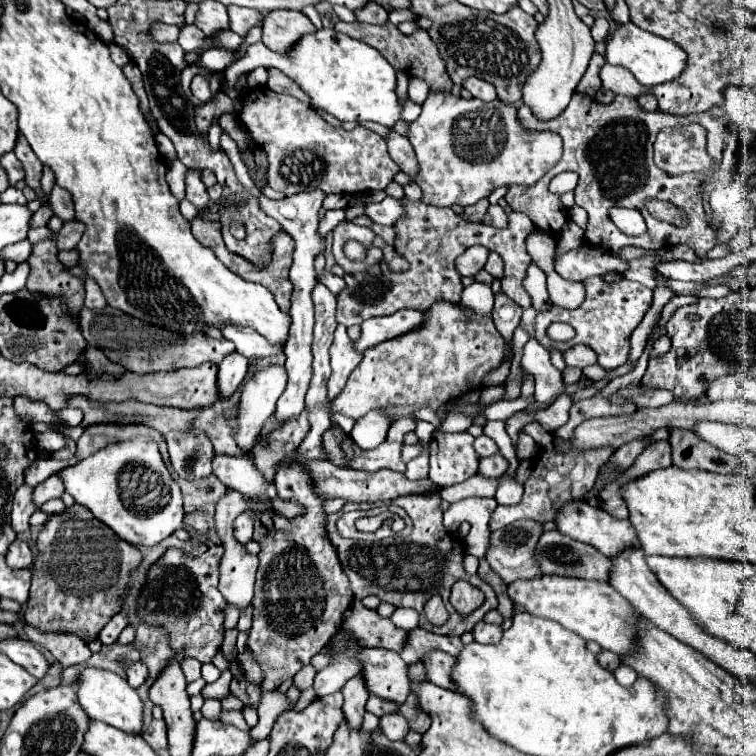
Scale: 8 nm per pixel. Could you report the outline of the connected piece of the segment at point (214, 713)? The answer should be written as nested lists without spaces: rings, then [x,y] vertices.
[[[206,699],[202,705],[202,715],[208,719],[218,719],[220,715],[220,701],[216,699]]]

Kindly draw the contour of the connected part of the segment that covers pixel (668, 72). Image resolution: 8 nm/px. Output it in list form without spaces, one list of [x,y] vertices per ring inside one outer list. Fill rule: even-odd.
[[[624,23],[624,25],[616,27],[614,33],[606,41],[606,61],[612,65],[626,67],[628,71],[632,71],[632,75],[642,85],[652,87],[652,85],[668,83],[668,81],[674,81],[676,77],[680,77],[680,73],[686,67],[686,53],[682,51],[680,45],[676,45],[670,39],[648,33],[640,27],[636,27],[634,23]]]

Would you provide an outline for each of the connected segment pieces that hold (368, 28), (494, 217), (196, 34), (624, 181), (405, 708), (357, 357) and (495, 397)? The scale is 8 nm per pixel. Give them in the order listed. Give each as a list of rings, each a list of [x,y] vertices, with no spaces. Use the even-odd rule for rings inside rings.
[[[338,21],[336,25],[336,31],[340,33],[346,33],[348,37],[354,37],[354,39],[360,39],[364,43],[368,43],[370,47],[378,49],[388,61],[390,65],[394,65],[398,71],[406,71],[414,77],[420,77],[424,81],[428,81],[430,89],[434,91],[434,87],[446,87],[446,89],[452,89],[452,79],[446,71],[446,65],[442,63],[442,57],[438,53],[438,47],[436,43],[430,39],[430,35],[422,29],[416,29],[412,35],[402,35],[398,31],[396,25],[392,23],[384,23],[384,25],[368,25],[368,23],[344,23],[344,21]]]
[[[496,204],[490,205],[487,214],[485,215],[482,222],[484,224],[493,225],[498,228],[504,228],[508,224],[508,218],[504,209]]]
[[[184,25],[182,27],[178,43],[180,43],[180,47],[184,47],[186,53],[196,51],[202,45],[202,41],[204,41],[204,35],[202,35],[202,31],[198,31],[196,25]]]
[[[574,93],[574,99],[570,101],[570,105],[566,107],[566,111],[558,117],[558,119],[552,119],[550,123],[540,123],[540,119],[534,119],[534,113],[520,105],[518,107],[518,119],[522,123],[522,127],[526,131],[552,131],[552,133],[558,133],[564,141],[564,153],[562,153],[562,159],[550,169],[550,175],[558,175],[562,173],[562,167],[574,167],[572,171],[580,175],[580,181],[578,181],[578,187],[576,187],[576,203],[580,207],[584,207],[588,211],[588,225],[586,225],[586,231],[584,231],[584,237],[594,243],[596,247],[612,253],[612,255],[618,255],[618,251],[622,247],[640,247],[640,249],[662,249],[662,247],[672,247],[672,245],[678,245],[678,243],[684,243],[692,249],[700,249],[700,251],[694,251],[696,255],[704,255],[706,251],[710,251],[714,245],[716,245],[716,231],[706,225],[706,215],[704,215],[704,209],[702,209],[702,183],[704,179],[708,177],[708,173],[684,173],[684,175],[668,175],[664,173],[662,169],[658,169],[654,165],[654,141],[656,141],[656,135],[660,129],[664,127],[684,127],[684,125],[692,125],[692,123],[698,123],[706,129],[708,133],[708,155],[714,159],[714,163],[722,161],[722,151],[726,147],[726,125],[728,125],[728,119],[722,111],[722,107],[712,107],[710,111],[704,111],[704,115],[684,115],[684,117],[678,117],[678,115],[662,115],[660,111],[652,111],[652,113],[646,113],[642,111],[642,107],[636,103],[636,99],[630,99],[630,97],[622,97],[618,95],[614,99],[614,103],[610,105],[600,105],[596,101],[590,101],[588,97],[584,95],[578,95]],[[648,199],[660,199],[660,201],[668,201],[672,205],[676,205],[684,219],[688,219],[688,227],[676,227],[672,223],[664,223],[664,221],[658,221],[656,217],[650,215],[650,211],[646,209],[646,201]],[[612,207],[628,207],[628,209],[638,209],[642,213],[642,217],[646,219],[646,233],[644,235],[638,235],[638,237],[630,237],[630,235],[624,235],[610,219],[610,209]]]
[[[412,693],[410,697],[408,697],[408,701],[404,703],[404,705],[400,705],[400,713],[408,719],[408,723],[410,723],[410,727],[414,729],[414,731],[418,731],[418,733],[426,733],[428,729],[430,729],[430,717],[428,717],[428,713],[424,713],[420,707],[418,707],[420,703],[418,703],[418,697],[416,697],[416,693]]]
[[[344,325],[336,327],[334,343],[330,347],[330,361],[332,361],[332,375],[328,379],[328,399],[336,399],[342,393],[350,373],[362,361],[362,353],[354,349],[354,341],[348,337]]]
[[[488,387],[482,389],[482,403],[494,403],[504,397],[504,387]]]

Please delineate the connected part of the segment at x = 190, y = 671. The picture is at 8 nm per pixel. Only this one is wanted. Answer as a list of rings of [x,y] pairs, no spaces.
[[[182,661],[180,667],[182,667],[182,671],[184,671],[188,683],[200,677],[200,661]]]

